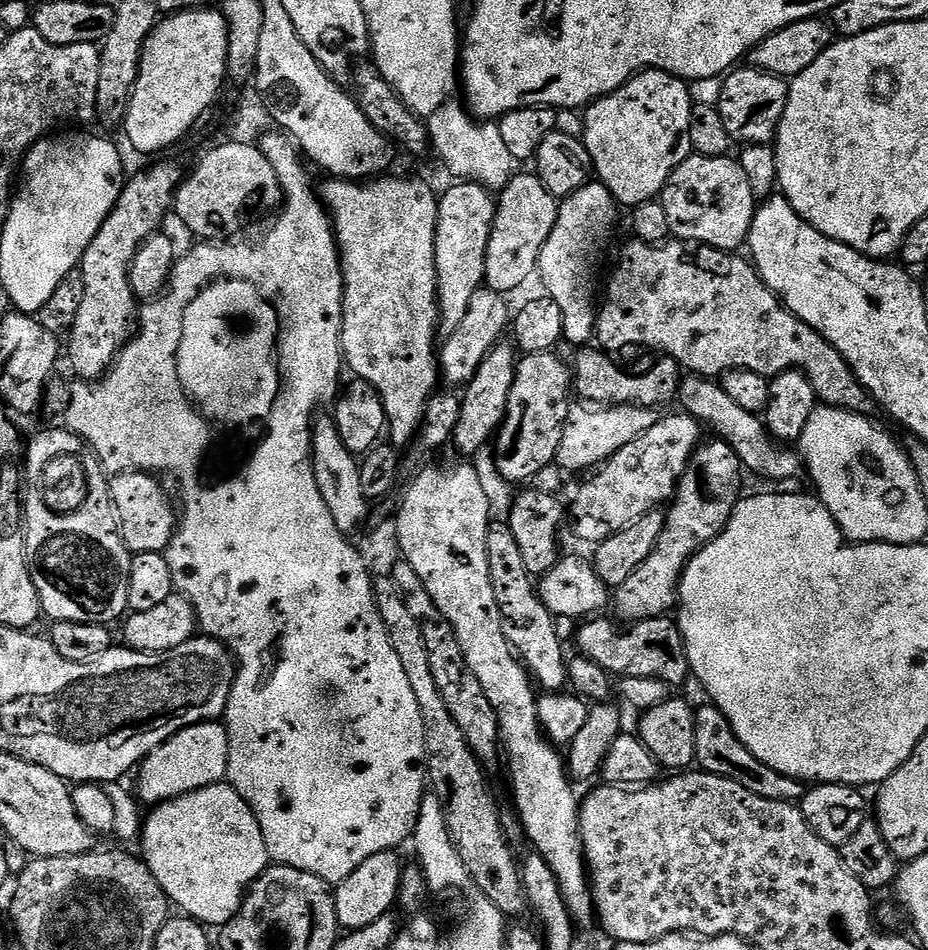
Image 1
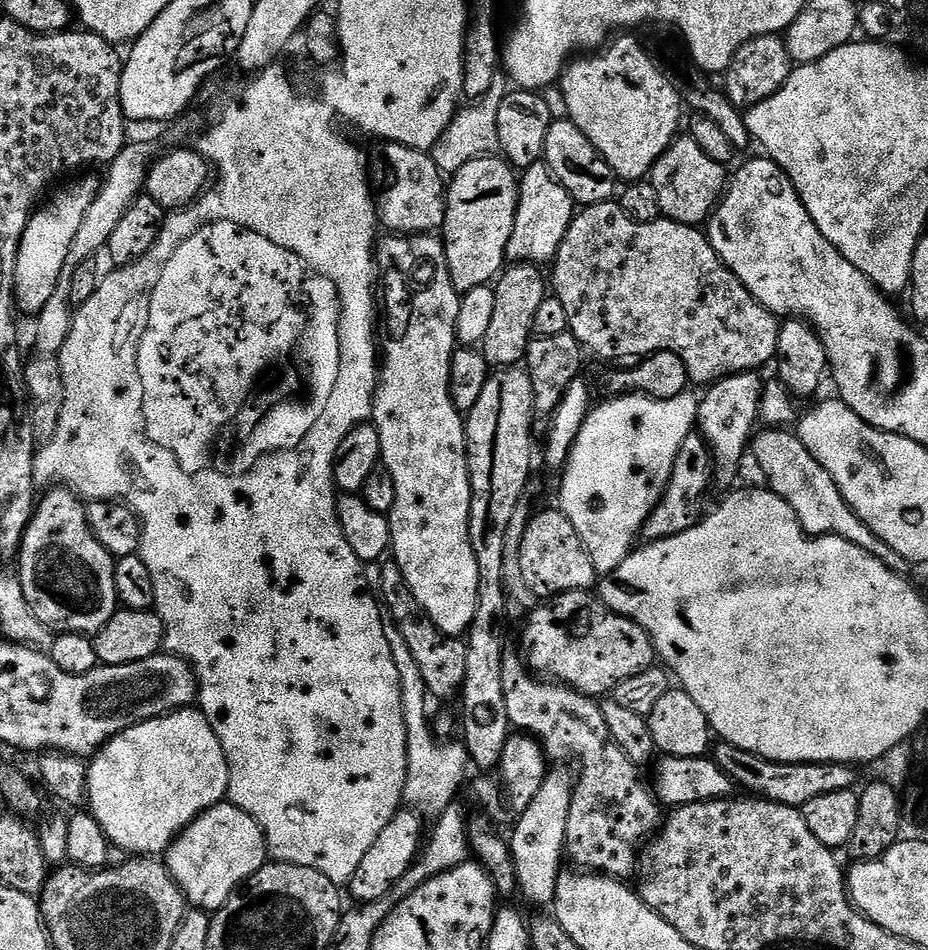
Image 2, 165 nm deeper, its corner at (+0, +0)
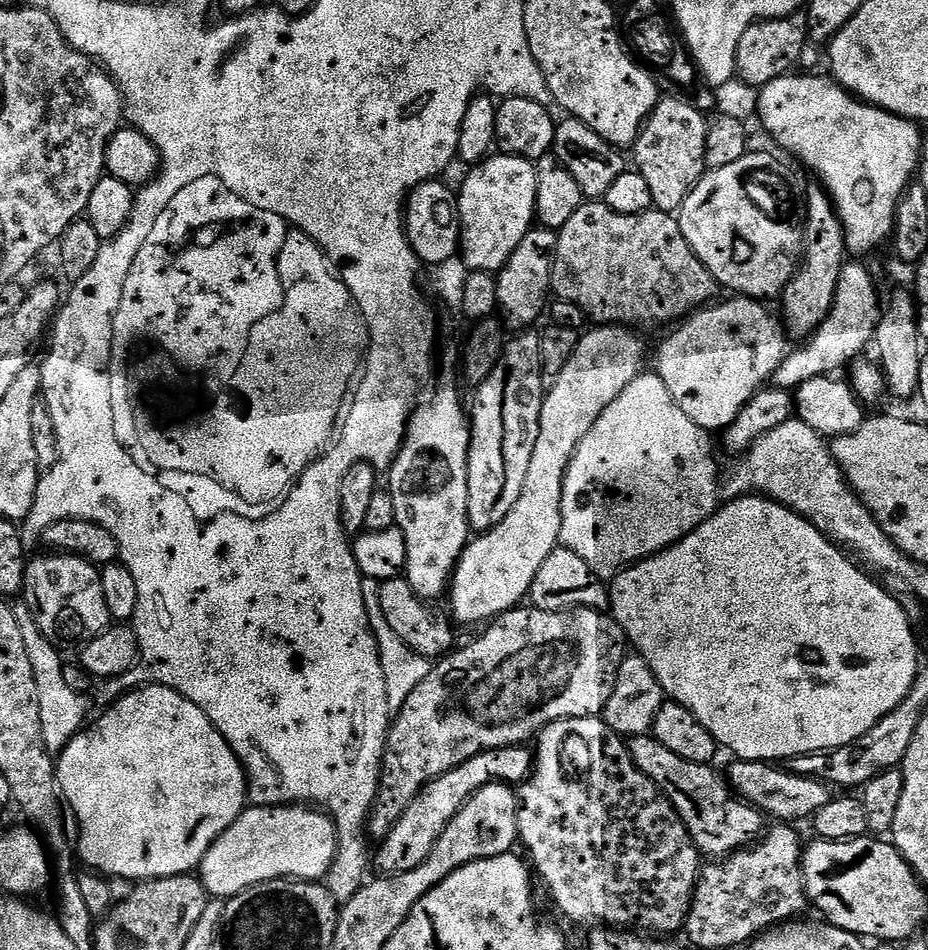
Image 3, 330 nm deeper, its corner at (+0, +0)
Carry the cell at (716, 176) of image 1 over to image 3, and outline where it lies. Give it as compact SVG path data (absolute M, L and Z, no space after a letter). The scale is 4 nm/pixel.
M668 95L659 100L640 130L640 136L634 145L634 168L642 174L642 178L646 178L650 186L650 198L655 211L676 214L679 213L682 202L688 197L690 190L706 171L704 155L708 122L705 113L700 113L694 105L679 100L676 97L679 95Z

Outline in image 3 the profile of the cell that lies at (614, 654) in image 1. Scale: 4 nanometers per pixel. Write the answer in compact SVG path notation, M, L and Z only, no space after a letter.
M517 606L496 617L484 630L473 644L457 647L447 656L437 659L430 674L418 682L414 694L410 694L395 713L380 767L380 789L376 792L376 803L372 805L366 825L369 837L386 835L396 825L408 803L430 781L462 766L478 753L527 745L550 722L600 716L606 702L610 702L618 670L626 655L626 637L616 617L607 611L569 608L563 612L551 612Z

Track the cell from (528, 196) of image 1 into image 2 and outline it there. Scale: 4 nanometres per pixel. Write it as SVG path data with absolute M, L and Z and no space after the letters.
M543 162L523 169L518 187L520 193L516 203L514 228L510 230L508 260L518 264L547 265L555 260L558 246L572 221L574 215L572 195L557 182L548 165Z

